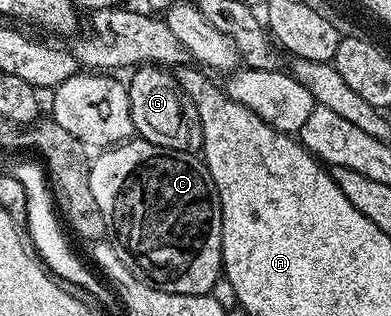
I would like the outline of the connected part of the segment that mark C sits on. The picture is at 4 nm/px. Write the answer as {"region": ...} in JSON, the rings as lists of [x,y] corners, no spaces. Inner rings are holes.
{"region":[[[131,138],[123,140],[120,144],[115,144],[105,150],[99,151],[98,156],[89,161],[90,186],[92,195],[100,206],[100,213],[104,216],[104,226],[106,227],[106,236],[116,250],[120,262],[128,266],[128,270],[137,280],[144,280],[148,284],[154,285],[162,292],[171,292],[172,294],[188,294],[189,296],[204,296],[215,291],[214,283],[220,280],[223,275],[222,270],[222,207],[216,186],[212,182],[210,172],[205,163],[195,153],[177,152],[171,148],[161,148],[152,142],[141,138]]]}

